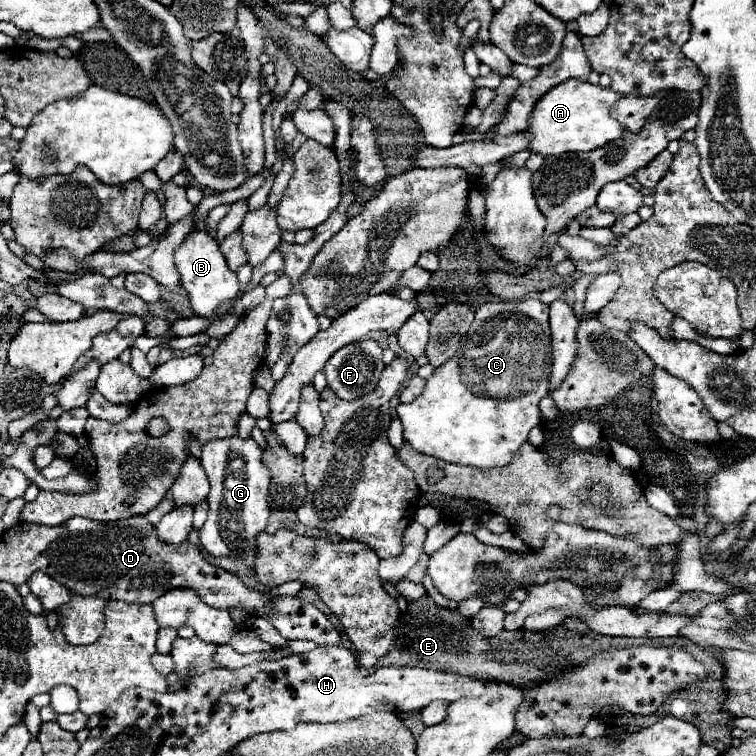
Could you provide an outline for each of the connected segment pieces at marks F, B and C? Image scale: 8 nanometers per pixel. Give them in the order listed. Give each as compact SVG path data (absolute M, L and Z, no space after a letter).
M361 341L361 343L345 345L345 349L339 349L325 365L323 373L327 377L327 387L343 401L353 401L371 393L381 377L381 371L385 369L381 361L381 353L383 349L379 347L377 341Z
M203 229L191 231L185 241L177 247L175 251L175 265L181 275L181 283L189 293L193 313L197 317L207 317L211 315L219 303L235 299L239 295L239 283L237 283L237 273L229 269L223 253L219 251L219 243L211 233Z
M539 299L479 305L475 311L475 321L465 333L465 349L457 351L447 363L435 369L435 373L425 381L423 393L413 403L397 405L395 411L403 423L405 441L415 451L449 463L471 465L481 469L507 465L513 453L527 441L529 431L539 425L537 403L549 393L549 365L549 305L541 303Z

